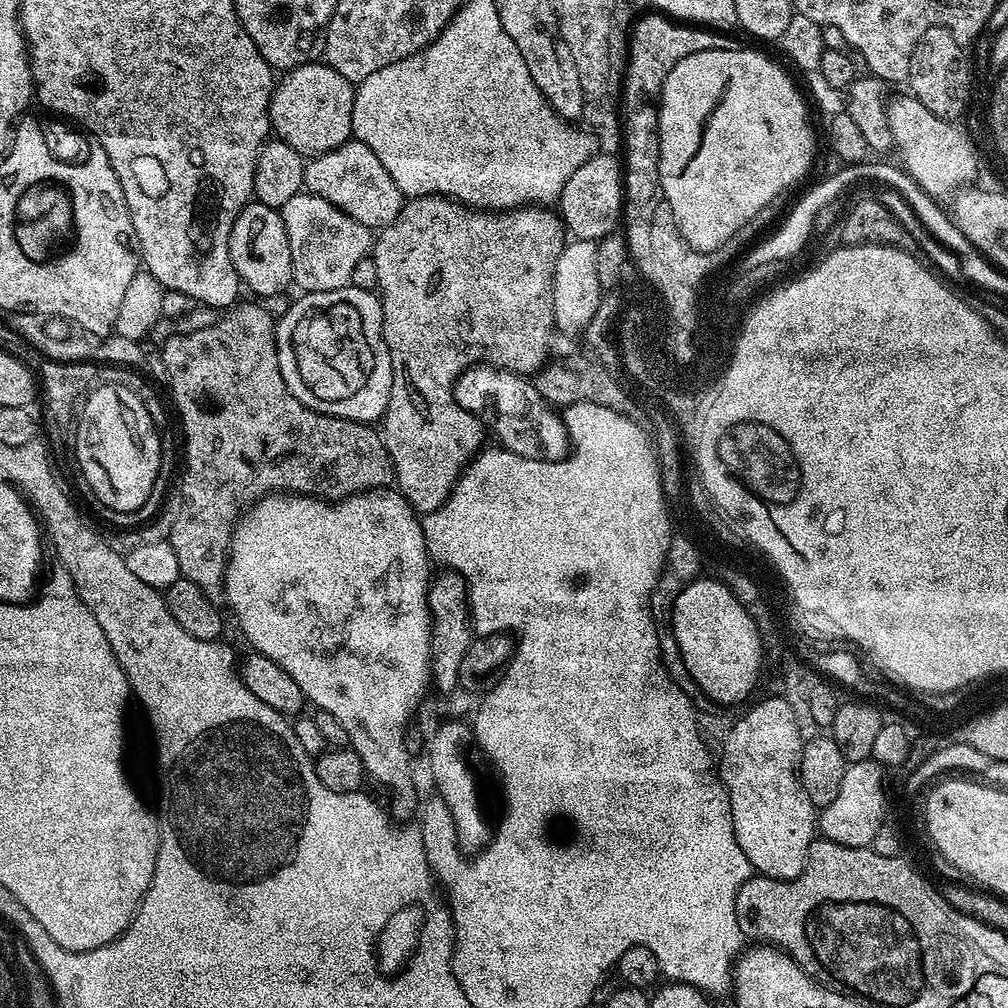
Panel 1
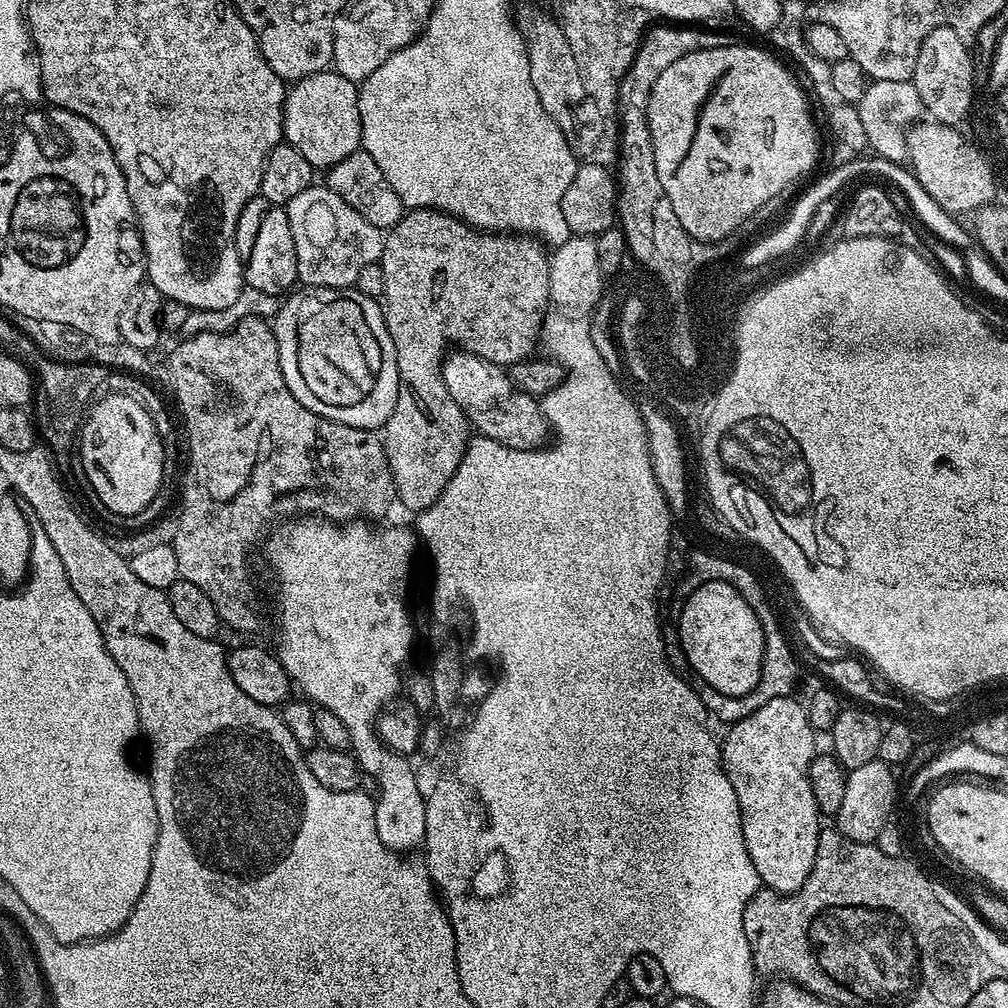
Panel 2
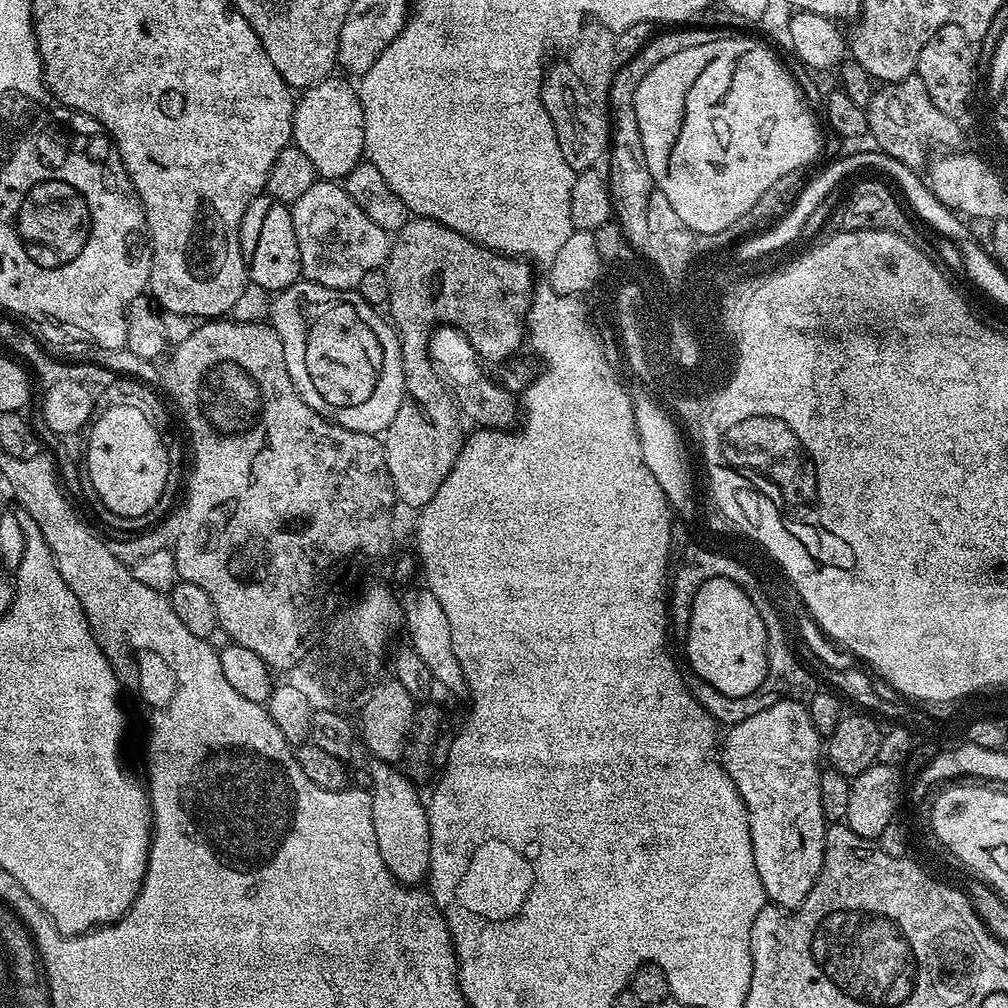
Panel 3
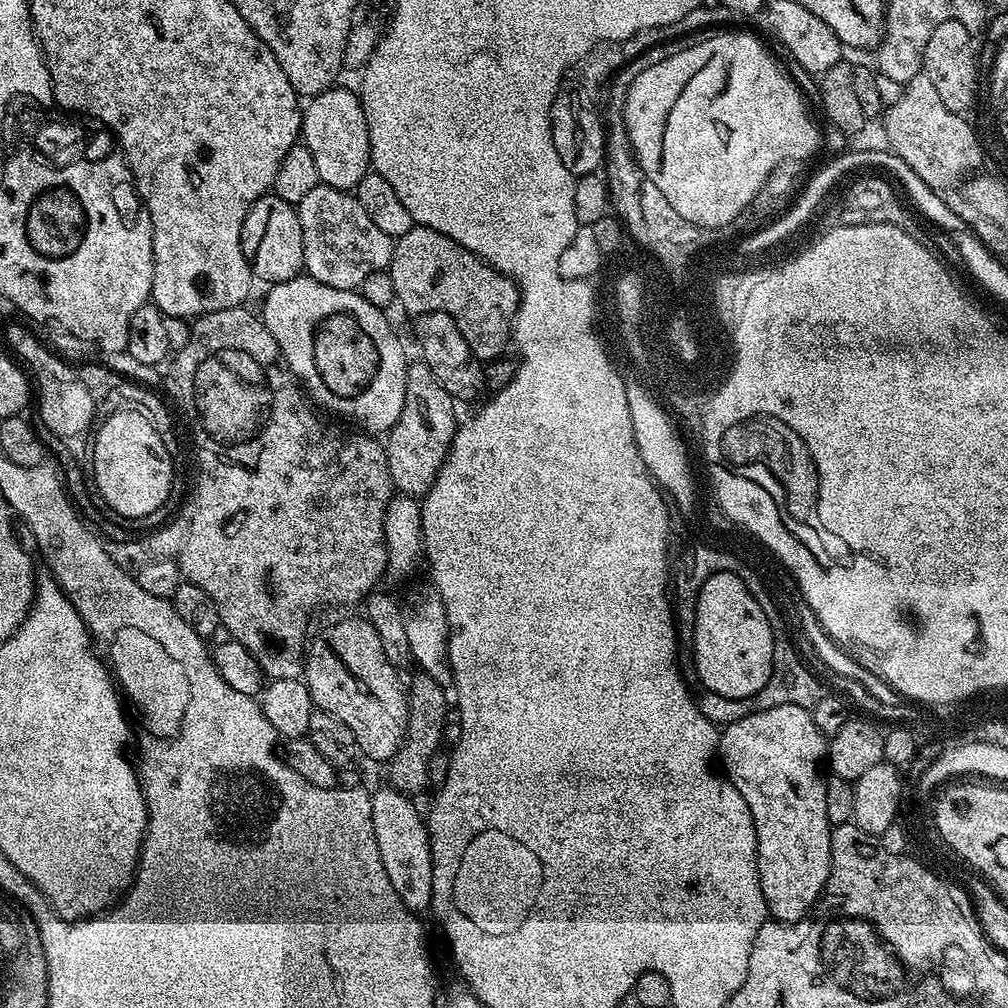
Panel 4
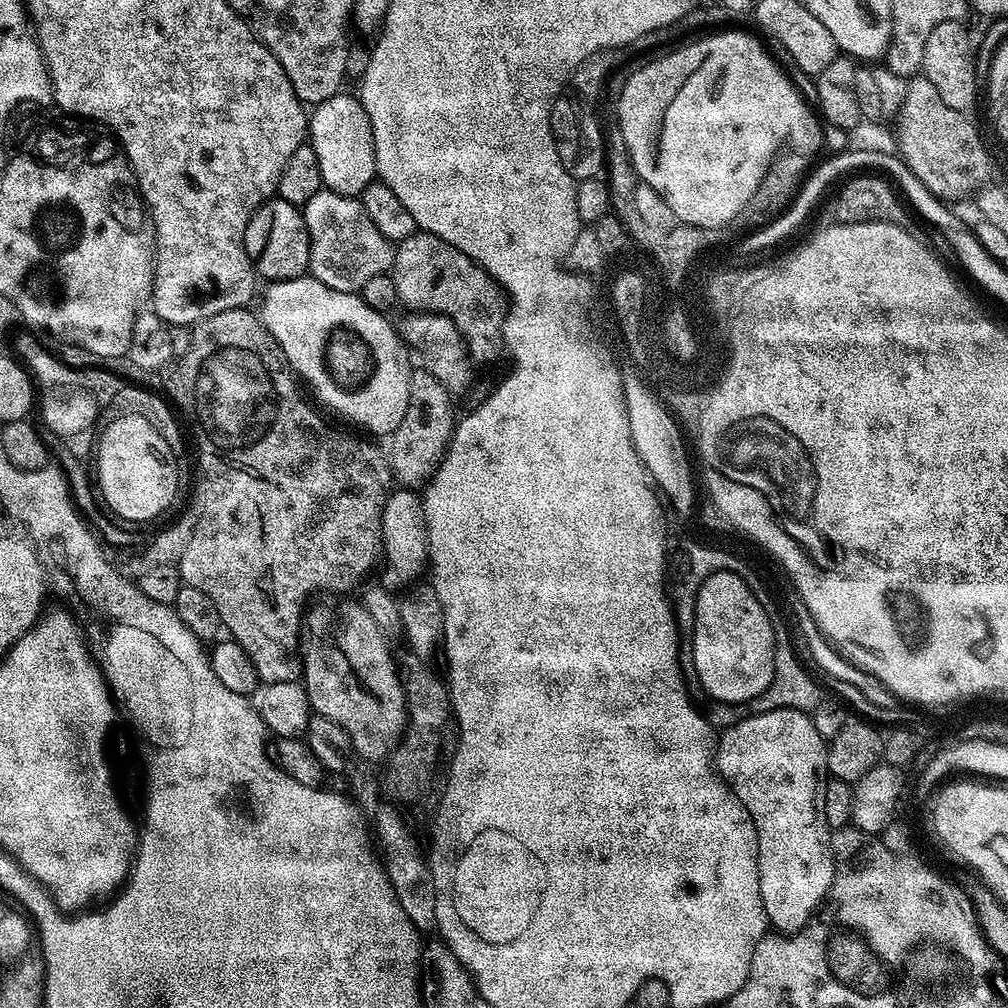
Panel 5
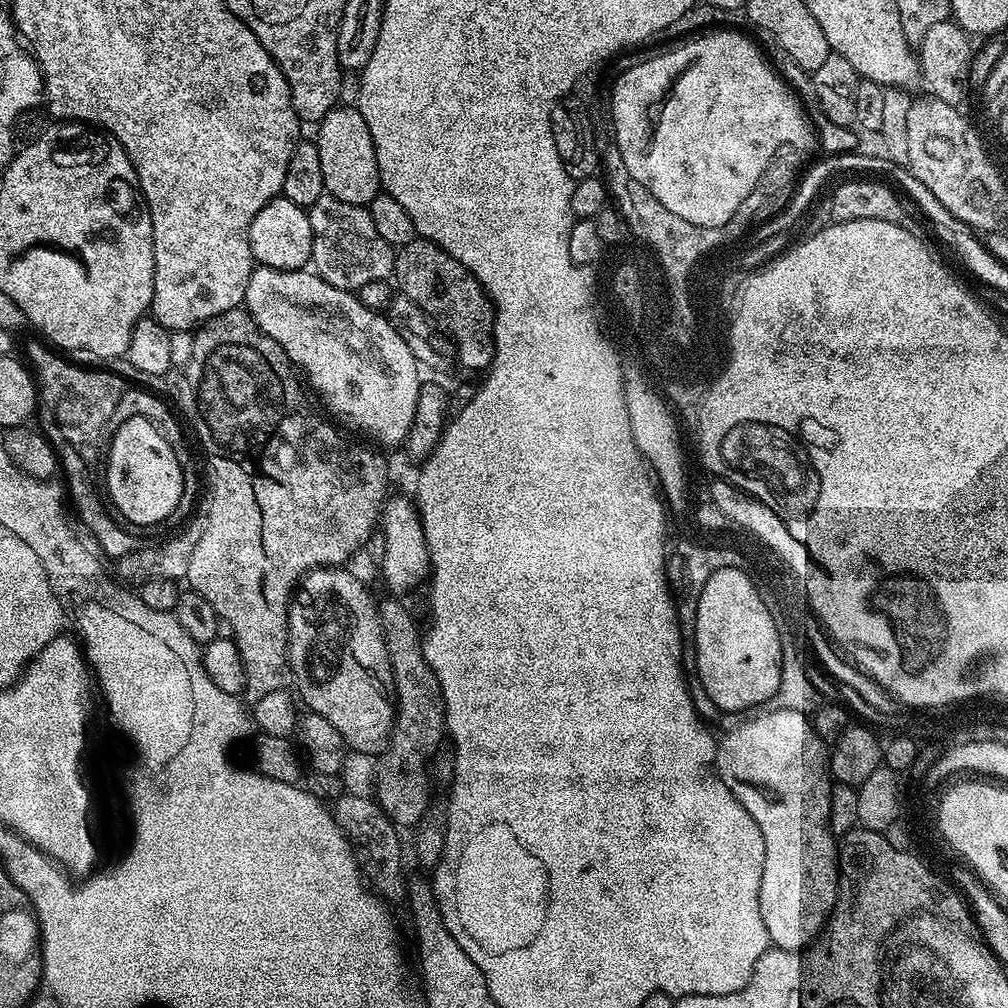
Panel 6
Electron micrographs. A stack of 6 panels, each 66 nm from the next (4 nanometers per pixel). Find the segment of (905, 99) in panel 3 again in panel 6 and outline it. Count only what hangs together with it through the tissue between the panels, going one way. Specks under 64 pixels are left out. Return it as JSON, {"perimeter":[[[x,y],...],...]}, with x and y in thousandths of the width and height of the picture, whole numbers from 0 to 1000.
{"perimeter":[[[917,93],[917,96],[908,96],[904,107],[901,109],[901,157],[900,166],[903,171],[937,204],[946,212],[954,221],[959,222],[965,228],[987,227],[988,221],[994,216],[994,209],[988,202],[992,186],[989,183],[988,173],[981,167],[980,161],[973,154],[967,152],[965,139],[956,134],[956,123],[960,120],[959,114],[949,104],[935,101],[929,95]]]}

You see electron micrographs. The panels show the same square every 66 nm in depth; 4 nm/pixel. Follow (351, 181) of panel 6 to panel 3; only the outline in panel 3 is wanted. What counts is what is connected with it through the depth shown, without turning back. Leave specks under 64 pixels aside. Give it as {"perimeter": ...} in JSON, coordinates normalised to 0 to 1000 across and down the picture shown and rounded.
{"perimeter":[[[326,77],[315,81],[310,87],[301,88],[302,95],[293,100],[290,113],[290,143],[308,157],[313,166],[313,174],[318,180],[340,180],[341,176],[351,169],[353,163],[358,162],[361,155],[361,110],[357,104],[357,93],[352,86],[344,83],[346,80]]]}

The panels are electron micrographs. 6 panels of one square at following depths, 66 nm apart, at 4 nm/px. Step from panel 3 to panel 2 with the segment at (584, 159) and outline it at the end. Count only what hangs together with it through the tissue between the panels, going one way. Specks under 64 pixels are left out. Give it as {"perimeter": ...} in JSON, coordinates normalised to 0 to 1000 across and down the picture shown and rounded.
{"perimeter":[[[520,8],[515,12],[516,9],[511,13],[510,19],[516,25],[516,32],[520,36],[520,41],[524,47],[526,81],[530,81],[530,89],[534,89],[534,101],[538,101],[538,109],[542,109],[542,113],[546,113],[546,117],[550,117],[550,121],[554,121],[554,129],[558,129],[567,152],[573,157],[586,156],[583,154],[587,150],[590,152],[595,146],[596,139],[599,138],[601,124],[598,118],[591,117],[591,119],[587,119],[589,103],[585,98],[585,89],[575,75],[573,62],[569,62],[569,50],[562,38],[560,28],[546,13],[539,12],[536,8]]]}

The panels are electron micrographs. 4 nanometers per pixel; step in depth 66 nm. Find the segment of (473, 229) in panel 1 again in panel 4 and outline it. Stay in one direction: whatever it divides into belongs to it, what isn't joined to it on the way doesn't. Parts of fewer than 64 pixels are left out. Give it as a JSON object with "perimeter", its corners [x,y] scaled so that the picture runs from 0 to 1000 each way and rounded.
{"perimeter":[[[410,224],[403,232],[399,232],[392,239],[387,263],[391,288],[392,301],[401,305],[410,312],[426,310],[441,310],[453,320],[458,334],[465,341],[469,354],[486,358],[501,352],[500,344],[505,344],[506,330],[508,328],[508,315],[512,312],[512,305],[516,303],[516,288],[511,278],[501,274],[493,266],[487,266],[480,259],[475,258],[469,250],[454,244],[442,232],[435,232],[430,226]]]}

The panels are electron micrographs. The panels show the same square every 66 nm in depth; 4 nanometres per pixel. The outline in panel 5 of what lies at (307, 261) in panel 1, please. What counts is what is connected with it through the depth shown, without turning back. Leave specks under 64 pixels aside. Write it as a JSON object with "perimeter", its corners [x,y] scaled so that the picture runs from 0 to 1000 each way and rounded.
{"perimeter":[[[320,187],[300,209],[308,236],[306,270],[320,283],[339,291],[354,291],[367,276],[388,269],[392,245],[367,219],[358,197]]]}

